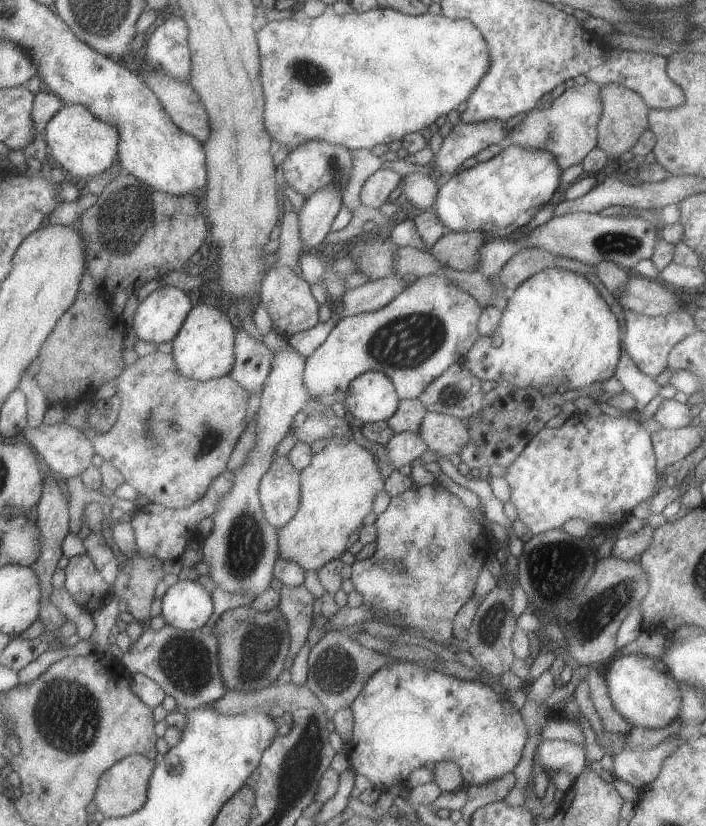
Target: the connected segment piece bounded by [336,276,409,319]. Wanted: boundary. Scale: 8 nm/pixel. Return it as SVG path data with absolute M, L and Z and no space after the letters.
M397 276L366 281L362 285L347 289L341 295L336 312L342 319L359 313L372 313L383 308L394 296L397 296L409 283L403 285Z

